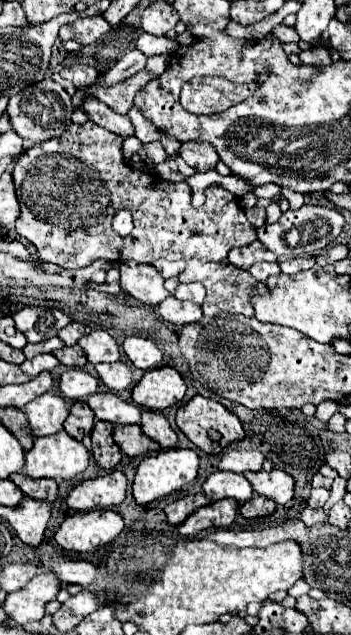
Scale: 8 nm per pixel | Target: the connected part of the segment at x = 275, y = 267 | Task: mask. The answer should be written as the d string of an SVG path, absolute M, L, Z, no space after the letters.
M257 262L248 270L256 280L260 282L266 282L270 276L278 275L281 270L277 262L266 263L266 262Z

